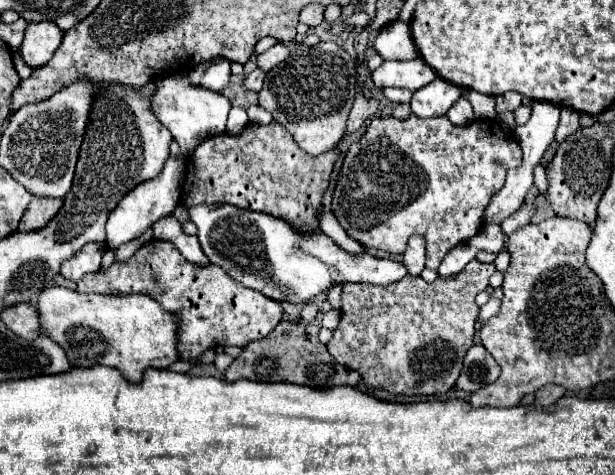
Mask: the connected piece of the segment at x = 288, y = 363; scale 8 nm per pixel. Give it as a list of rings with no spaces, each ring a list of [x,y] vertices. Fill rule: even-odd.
[[[282,320],[266,338],[250,342],[226,372],[228,382],[236,382],[240,378],[256,382],[292,382],[310,388],[358,386],[362,380],[358,372],[350,372],[334,360],[334,356],[318,340],[318,328],[314,324],[304,324],[300,320]]]

